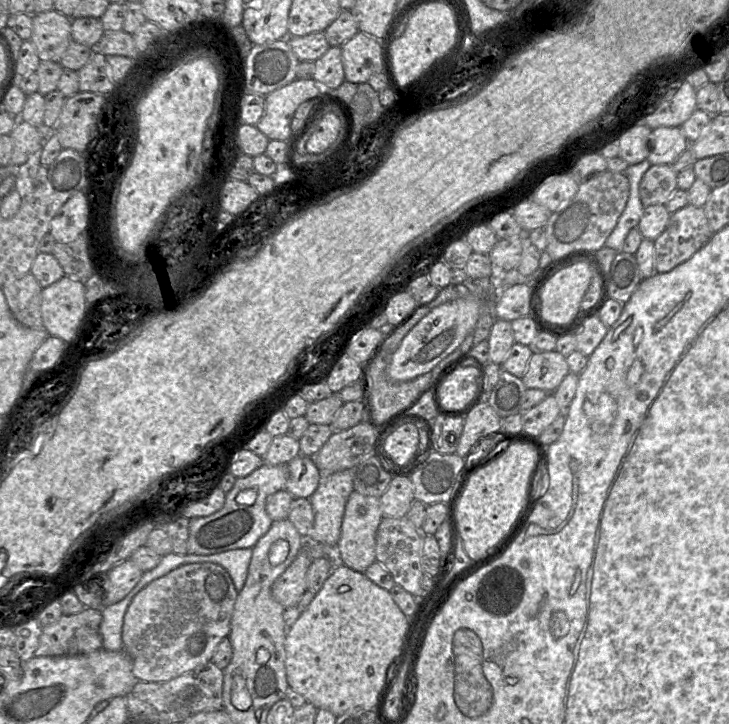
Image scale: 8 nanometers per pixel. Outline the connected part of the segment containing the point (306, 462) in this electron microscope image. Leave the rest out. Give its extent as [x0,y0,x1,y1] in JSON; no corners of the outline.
[285,455,321,498]

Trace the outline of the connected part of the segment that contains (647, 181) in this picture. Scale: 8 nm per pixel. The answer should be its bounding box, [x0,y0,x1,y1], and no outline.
[639,165,677,207]

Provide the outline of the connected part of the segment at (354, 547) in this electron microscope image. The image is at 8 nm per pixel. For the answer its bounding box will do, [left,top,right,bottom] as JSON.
[335,491,383,573]

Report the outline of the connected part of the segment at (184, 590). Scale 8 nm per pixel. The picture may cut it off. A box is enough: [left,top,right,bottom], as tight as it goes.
[122,562,238,683]

